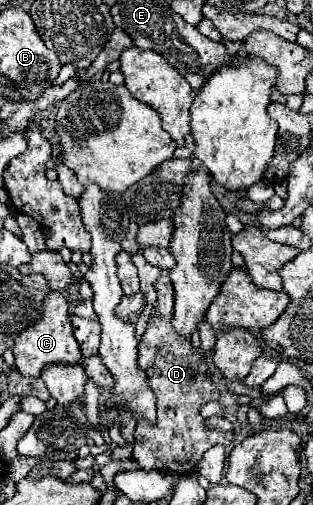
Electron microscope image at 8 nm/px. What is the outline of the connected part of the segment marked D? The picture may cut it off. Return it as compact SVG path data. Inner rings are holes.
M166 270L154 284L156 304L138 344L138 366L144 370L152 392L158 398L158 422L156 428L140 428L148 440L140 440L132 450L134 460L142 470L168 470L174 474L190 474L202 460L204 452L214 444L230 446L234 432L222 432L220 428L208 428L200 416L200 408L220 398L218 386L212 382L212 370L204 358L202 348L194 348L192 340L178 334L172 326L174 312L174 288Z

